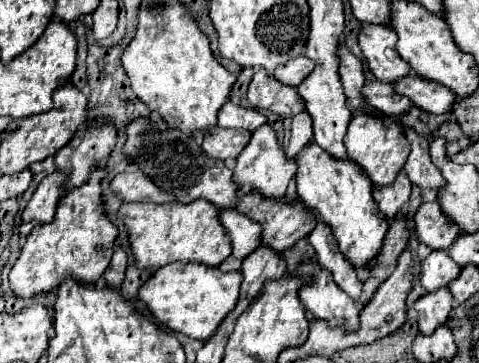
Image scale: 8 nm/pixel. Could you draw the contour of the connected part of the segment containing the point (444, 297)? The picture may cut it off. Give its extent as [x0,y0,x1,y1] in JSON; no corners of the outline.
[414,286,452,334]

